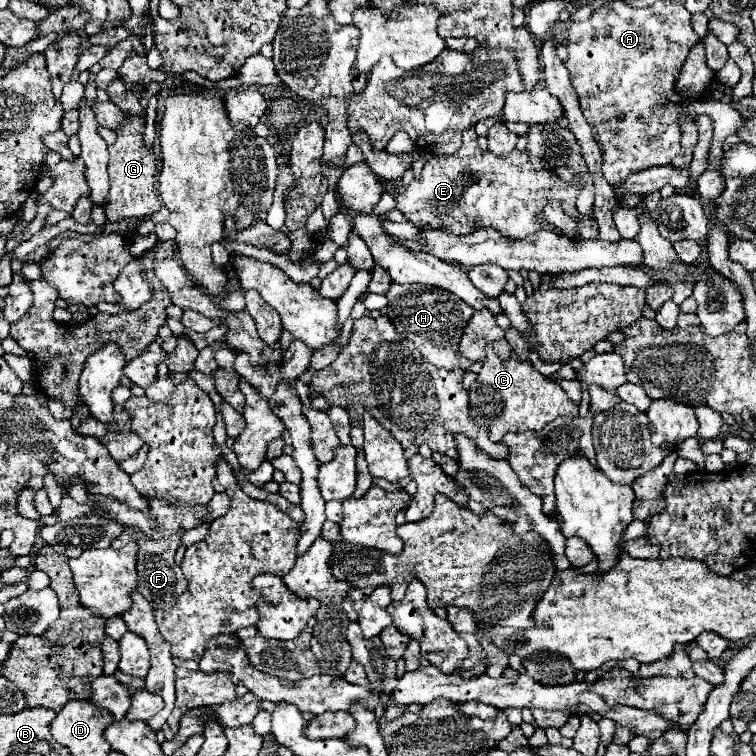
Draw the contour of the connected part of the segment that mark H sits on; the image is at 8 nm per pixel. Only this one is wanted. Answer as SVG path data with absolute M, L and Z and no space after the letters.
M392 284L388 294L388 306L386 306L386 316L394 322L396 330L412 340L416 344L416 348L420 350L420 354L430 360L434 366L452 370L452 368L462 368L466 370L472 362L468 358L462 358L462 354L458 352L458 342L460 336L464 332L466 322L470 320L470 316L474 314L474 310L462 302L456 294L450 294L446 290L438 290L438 288L430 288L430 286L400 286L400 284Z

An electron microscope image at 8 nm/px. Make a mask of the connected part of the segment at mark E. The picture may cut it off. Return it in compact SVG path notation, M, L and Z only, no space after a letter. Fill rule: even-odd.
M474 128L466 130L464 142L458 152L450 156L436 156L426 162L420 180L414 180L406 188L388 186L388 192L398 192L398 210L406 214L414 226L444 228L452 234L470 234L478 228L492 226L502 236L526 238L538 230L554 230L546 222L538 222L536 216L550 200L560 200L564 212L578 218L576 196L580 182L562 182L546 170L534 170L524 150L514 150L506 158L496 158L490 152L480 152L476 144Z

